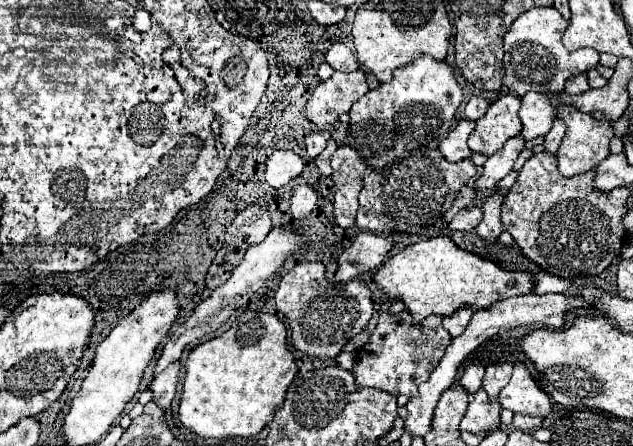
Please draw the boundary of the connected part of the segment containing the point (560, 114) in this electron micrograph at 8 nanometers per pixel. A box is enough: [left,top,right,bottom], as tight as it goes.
[544,92,614,178]

